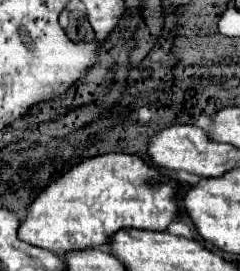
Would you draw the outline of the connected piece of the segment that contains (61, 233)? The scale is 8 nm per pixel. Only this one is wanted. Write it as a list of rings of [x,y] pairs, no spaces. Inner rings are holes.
[[[105,154],[97,158],[89,158],[75,168],[71,168],[61,178],[53,180],[29,206],[27,218],[21,222],[19,238],[31,246],[45,248],[55,254],[67,254],[71,250],[87,250],[95,246],[105,246],[111,242],[111,236],[123,228],[137,230],[157,230],[165,232],[167,226],[179,216],[177,196],[179,182],[165,176],[157,168],[145,164],[139,156],[129,154]]]

